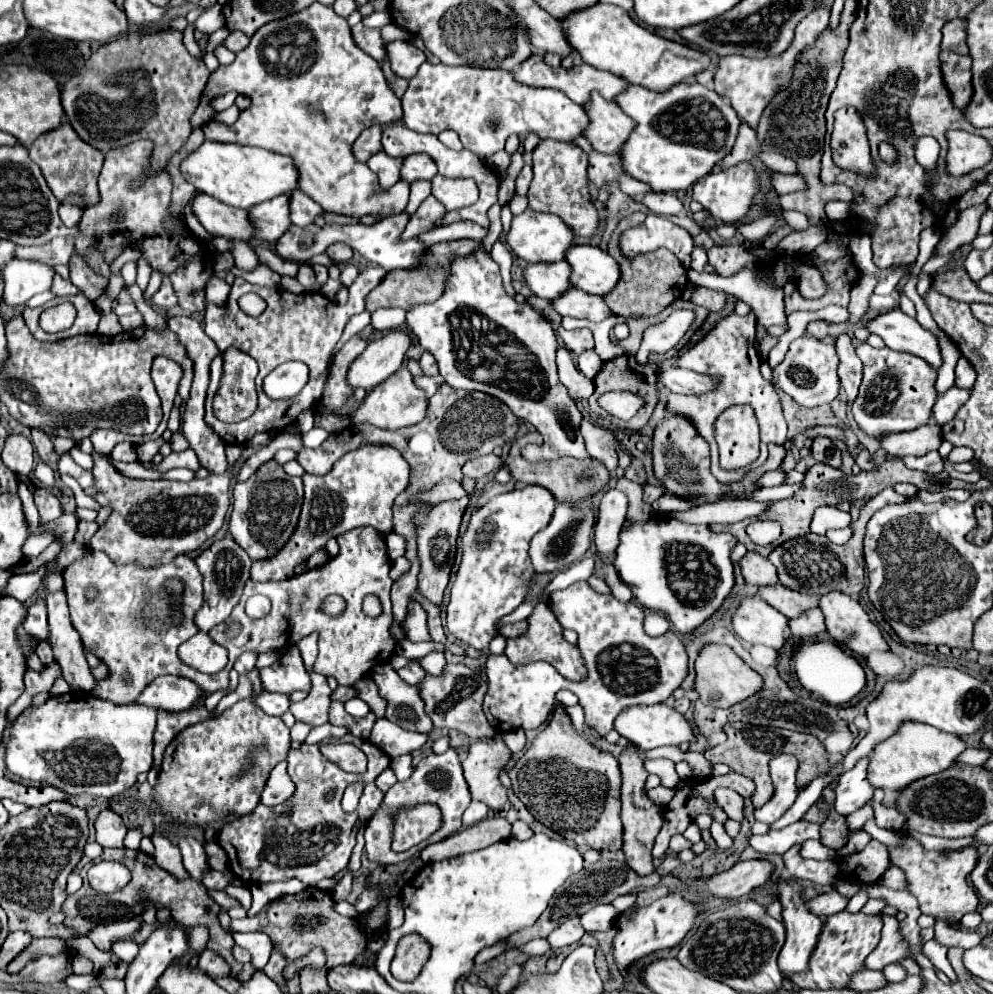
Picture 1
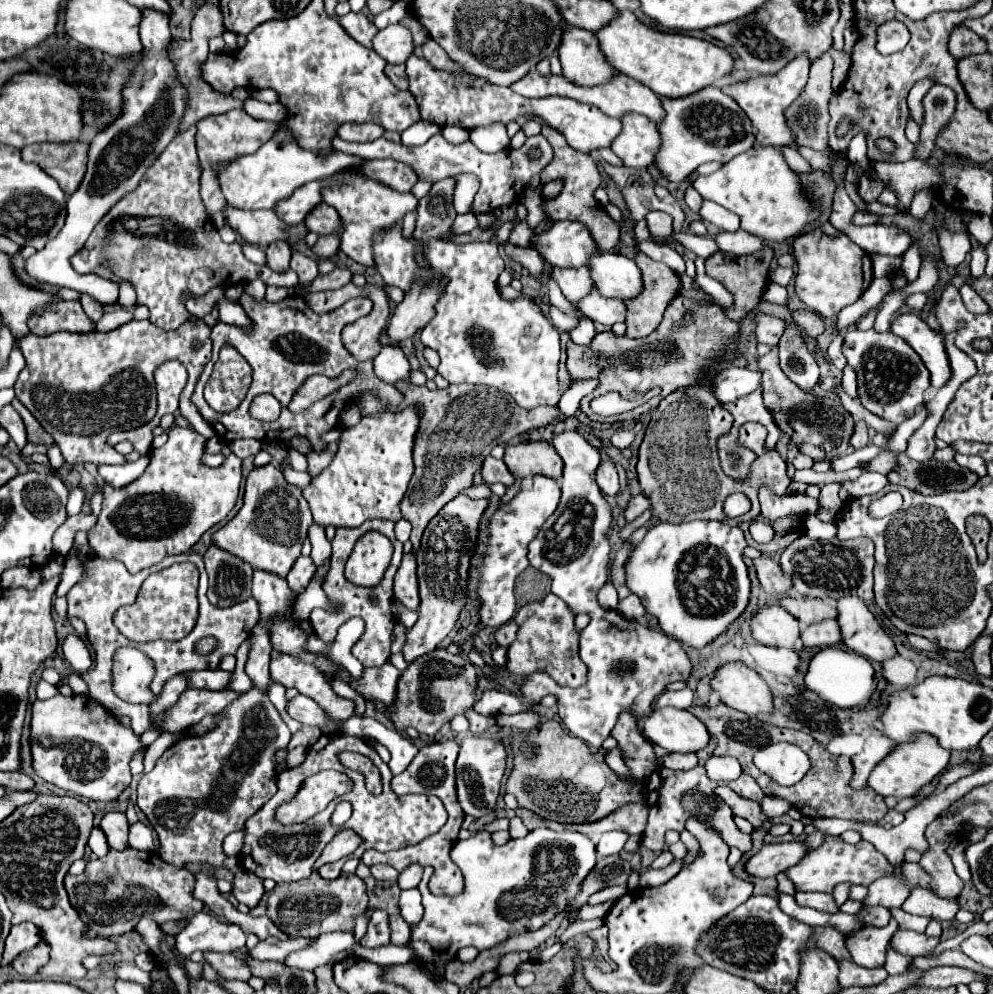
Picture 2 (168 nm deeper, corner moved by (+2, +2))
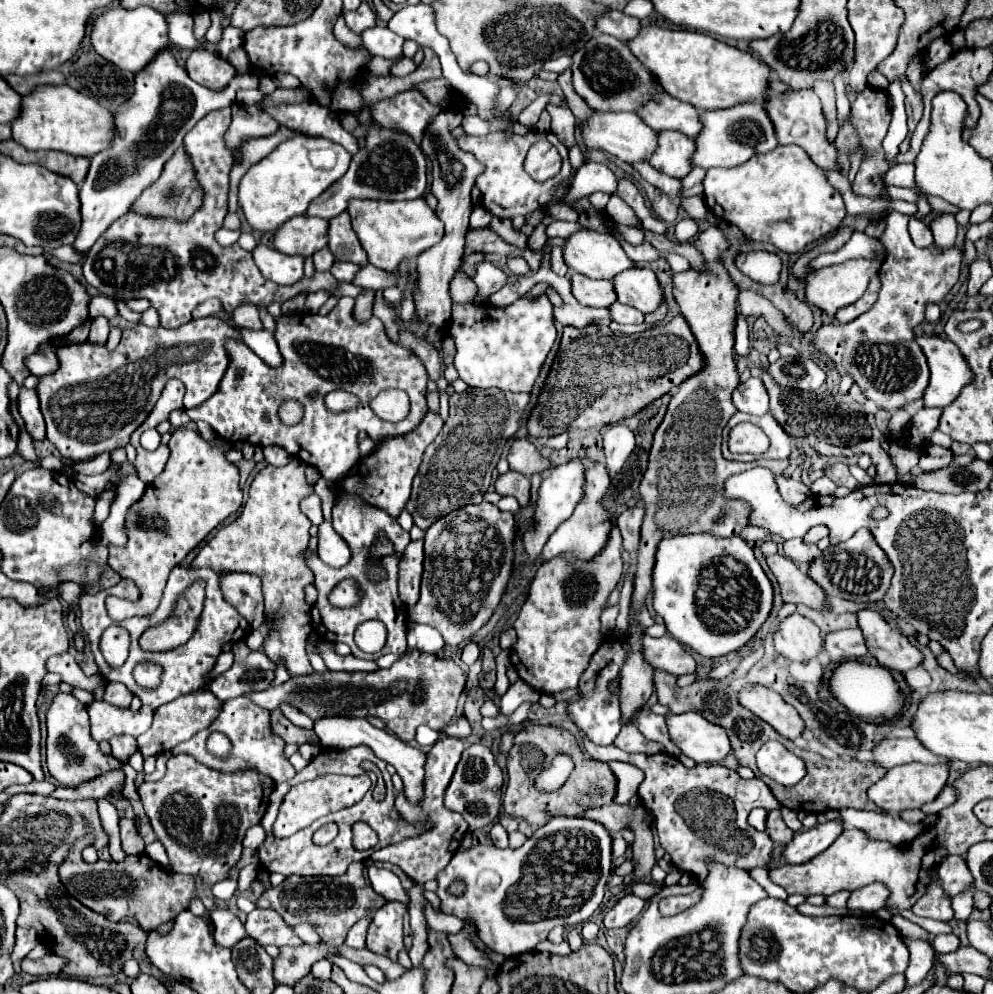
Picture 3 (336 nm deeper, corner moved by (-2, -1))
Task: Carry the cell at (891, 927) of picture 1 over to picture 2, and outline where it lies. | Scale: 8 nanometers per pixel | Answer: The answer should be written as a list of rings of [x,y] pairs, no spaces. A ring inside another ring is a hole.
[[[888,949],[888,955],[886,955],[886,965],[884,969],[888,971],[888,975],[902,975],[908,971],[912,959],[904,959],[902,955],[896,955],[896,951]]]

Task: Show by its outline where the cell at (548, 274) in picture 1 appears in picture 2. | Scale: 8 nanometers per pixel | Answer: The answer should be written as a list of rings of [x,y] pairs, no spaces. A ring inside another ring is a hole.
[[[556,267],[556,269],[550,271],[550,275],[556,279],[564,297],[570,303],[578,303],[582,297],[596,291],[596,285],[590,277],[588,267],[580,267],[580,269],[560,269],[560,267]]]

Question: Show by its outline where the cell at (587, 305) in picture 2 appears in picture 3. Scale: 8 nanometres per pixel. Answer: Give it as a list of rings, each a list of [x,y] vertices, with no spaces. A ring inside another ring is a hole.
[[[614,302],[612,306],[608,306],[608,310],[610,310],[610,320],[614,320],[618,324],[642,324],[644,322],[642,312],[632,306]]]

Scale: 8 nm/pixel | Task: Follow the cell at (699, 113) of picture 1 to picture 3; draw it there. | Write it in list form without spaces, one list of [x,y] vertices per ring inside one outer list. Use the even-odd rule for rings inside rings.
[[[756,100],[744,102],[742,106],[734,106],[734,108],[706,110],[700,114],[700,124],[702,124],[702,130],[694,138],[696,150],[692,154],[692,166],[700,166],[706,170],[716,166],[732,168],[732,166],[738,166],[740,162],[746,162],[752,154],[770,152],[772,148],[778,146],[772,122],[764,106]]]

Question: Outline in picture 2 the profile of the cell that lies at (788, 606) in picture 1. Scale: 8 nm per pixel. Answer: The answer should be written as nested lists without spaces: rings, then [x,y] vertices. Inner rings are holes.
[[[784,597],[778,601],[790,615],[794,615],[804,627],[812,625],[812,623],[820,623],[824,619],[836,619],[838,611],[836,611],[836,599],[792,599],[792,597]]]

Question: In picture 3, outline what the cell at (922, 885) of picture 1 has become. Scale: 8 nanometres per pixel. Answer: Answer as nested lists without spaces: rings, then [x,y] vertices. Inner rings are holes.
[[[876,882],[872,886],[864,886],[856,892],[852,892],[850,900],[848,900],[848,909],[872,914],[872,912],[878,912],[880,908],[884,908],[886,898],[888,898],[888,888],[882,882]]]

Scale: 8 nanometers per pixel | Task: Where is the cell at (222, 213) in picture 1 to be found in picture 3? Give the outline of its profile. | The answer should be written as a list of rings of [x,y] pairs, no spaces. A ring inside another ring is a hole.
[[[296,216],[284,222],[280,230],[274,234],[274,248],[284,254],[312,256],[320,248],[326,246],[326,230],[328,220]]]

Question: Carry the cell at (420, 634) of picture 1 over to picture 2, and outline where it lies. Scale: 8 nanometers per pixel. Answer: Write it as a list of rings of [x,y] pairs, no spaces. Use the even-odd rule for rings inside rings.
[[[406,553],[402,557],[402,565],[394,577],[394,597],[404,607],[416,611],[418,601],[418,579],[416,579],[416,557],[414,553]]]

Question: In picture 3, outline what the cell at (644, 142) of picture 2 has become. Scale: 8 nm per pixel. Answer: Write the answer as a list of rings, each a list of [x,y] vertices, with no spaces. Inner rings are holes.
[[[660,130],[656,132],[656,154],[648,158],[648,164],[668,176],[684,178],[690,170],[690,156],[694,152],[694,142],[680,132],[674,130]]]

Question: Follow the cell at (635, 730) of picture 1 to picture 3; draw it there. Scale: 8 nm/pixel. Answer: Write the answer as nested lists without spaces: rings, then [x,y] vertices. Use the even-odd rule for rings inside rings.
[[[696,712],[670,714],[666,718],[670,740],[682,750],[684,756],[696,764],[720,762],[730,752],[730,740],[722,726],[708,722]]]

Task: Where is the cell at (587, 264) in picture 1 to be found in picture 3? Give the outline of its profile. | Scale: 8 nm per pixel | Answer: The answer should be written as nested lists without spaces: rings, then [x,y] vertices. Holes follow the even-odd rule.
[[[650,268],[624,270],[622,274],[616,274],[612,284],[614,284],[616,296],[622,304],[634,306],[636,310],[640,310],[644,314],[654,312],[664,298],[662,286],[658,284],[658,280]]]

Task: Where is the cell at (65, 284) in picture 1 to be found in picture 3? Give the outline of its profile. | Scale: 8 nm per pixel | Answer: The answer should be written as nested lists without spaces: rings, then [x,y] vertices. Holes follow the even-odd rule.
[[[98,316],[98,318],[92,320],[92,328],[90,328],[90,338],[88,340],[90,342],[106,342],[108,330],[110,330],[108,320],[104,316]]]

